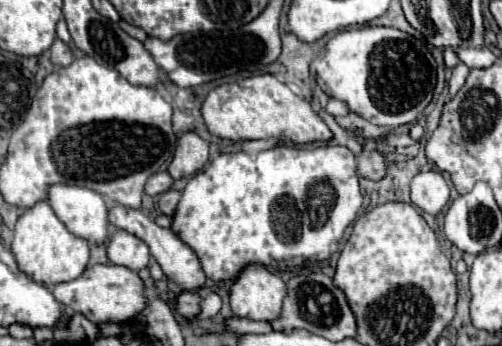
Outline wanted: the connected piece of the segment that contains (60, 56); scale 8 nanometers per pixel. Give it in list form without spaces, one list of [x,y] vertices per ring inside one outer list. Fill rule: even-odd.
[[[59,38],[53,42],[53,46],[51,46],[49,52],[51,52],[51,62],[55,66],[69,66],[73,62],[73,54],[71,54],[69,46],[63,44]]]

